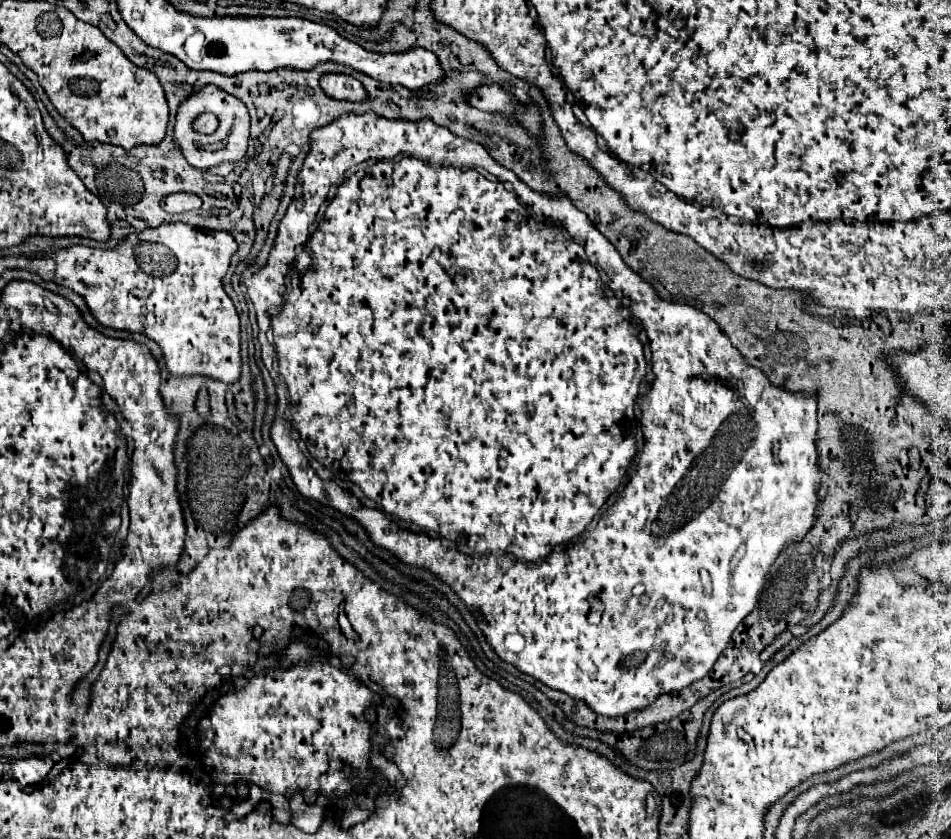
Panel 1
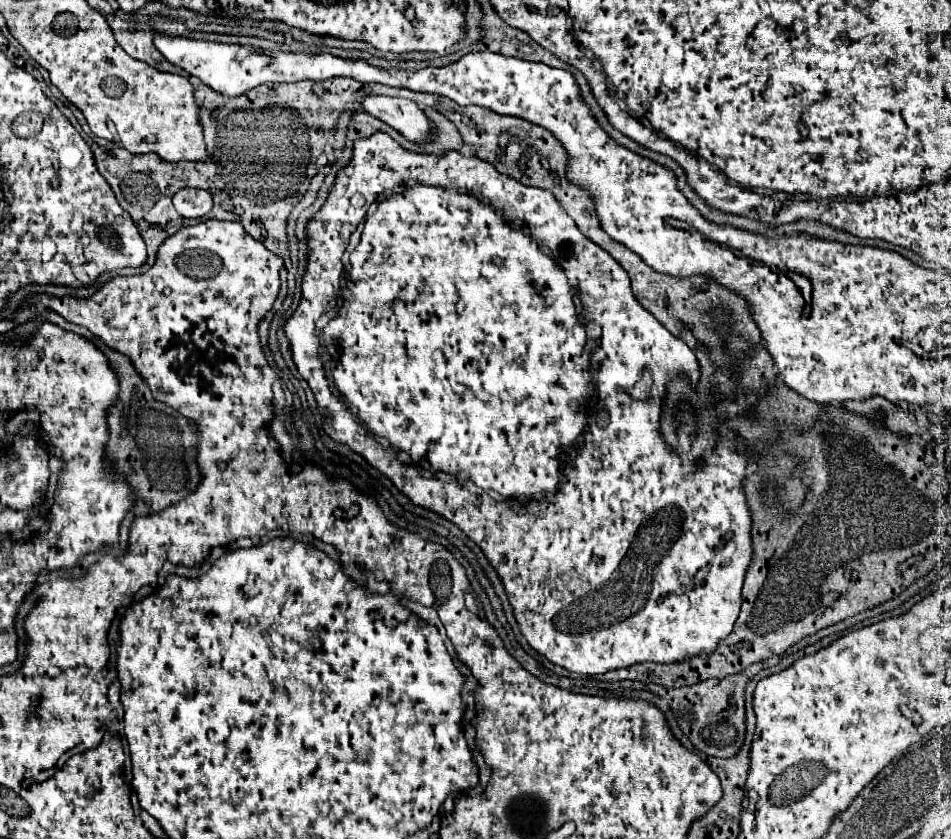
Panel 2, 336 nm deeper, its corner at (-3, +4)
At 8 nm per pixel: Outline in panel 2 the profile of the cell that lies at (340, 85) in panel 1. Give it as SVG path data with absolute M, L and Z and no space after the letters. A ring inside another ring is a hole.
M367 95L363 97L361 107L363 111L367 109L373 117L391 125L401 135L405 135L409 141L415 141L419 145L423 145L433 133L433 127L429 125L423 111L409 99Z

